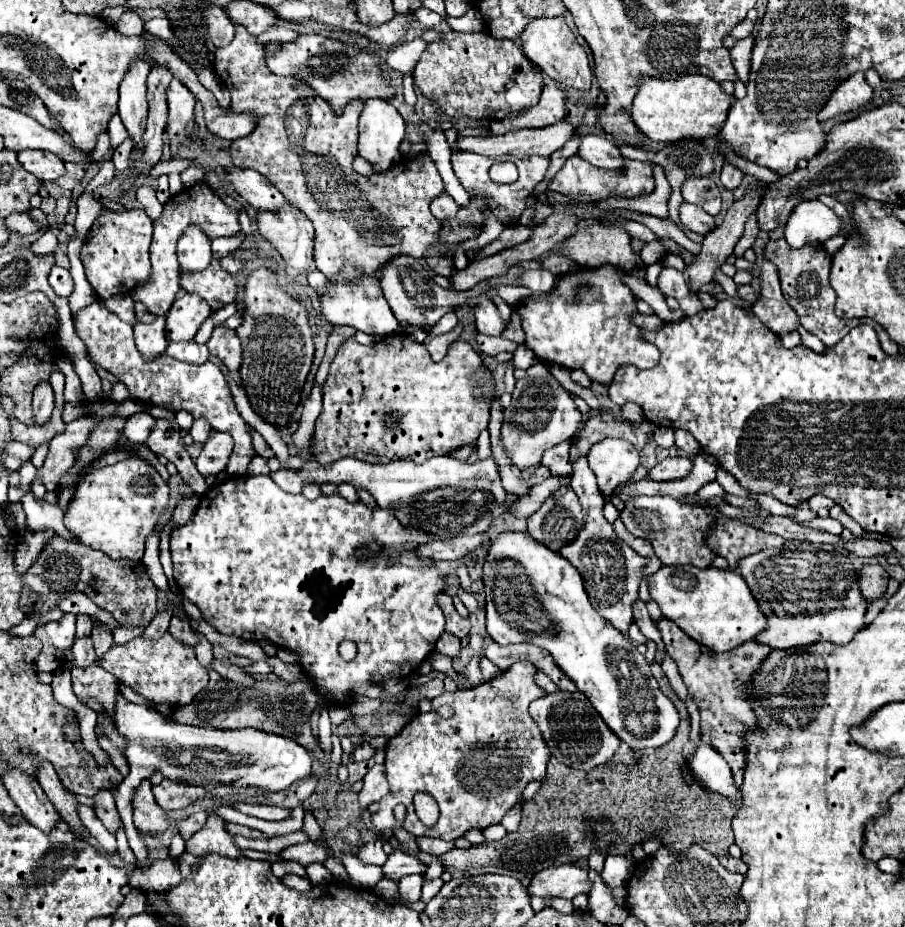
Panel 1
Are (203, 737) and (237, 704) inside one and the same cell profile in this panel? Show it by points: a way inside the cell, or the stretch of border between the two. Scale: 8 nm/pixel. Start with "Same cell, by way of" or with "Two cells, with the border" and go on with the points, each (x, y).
Two cells, with the border (171, 719), (180, 724), (202, 728), (219, 728), (224, 730), (253, 728), (291, 738), (294, 742), (304, 746), (304, 748)

